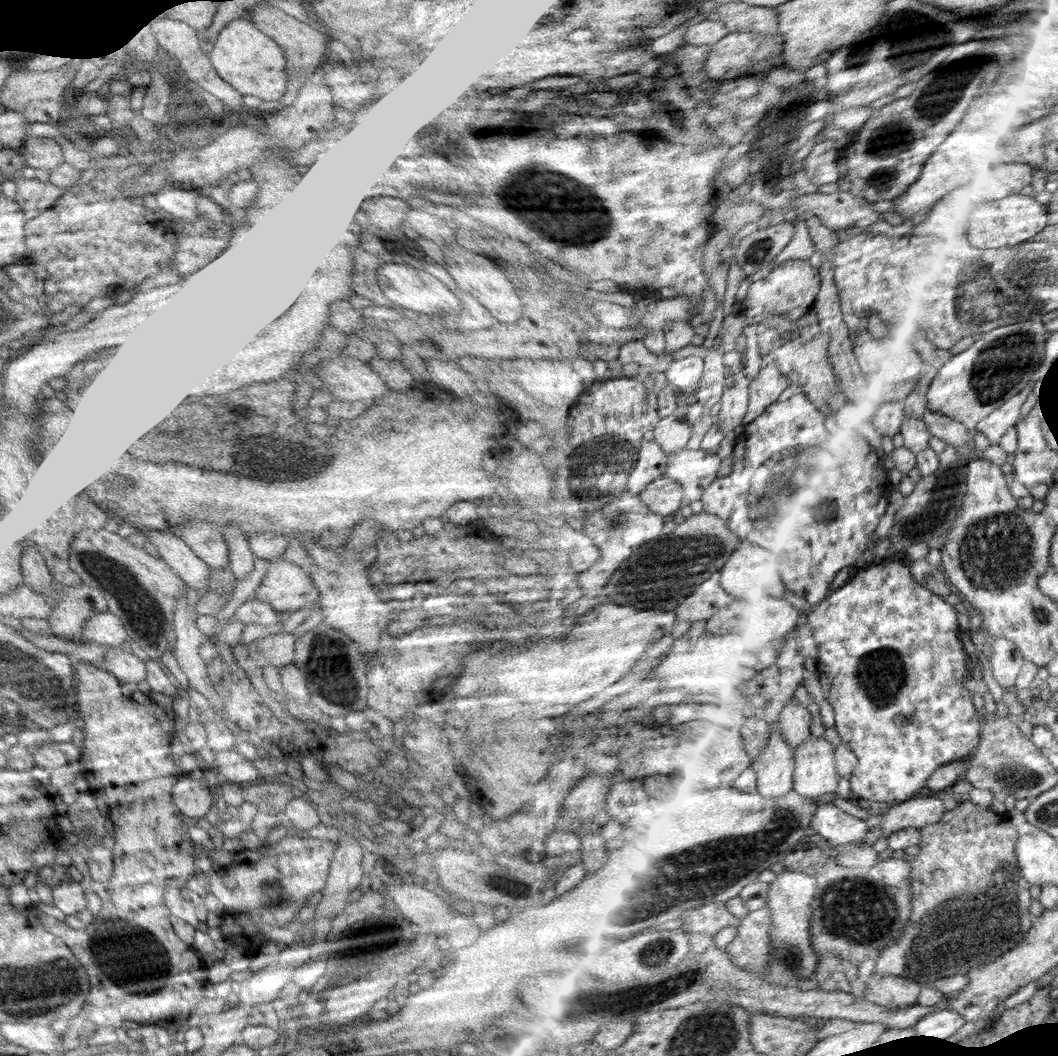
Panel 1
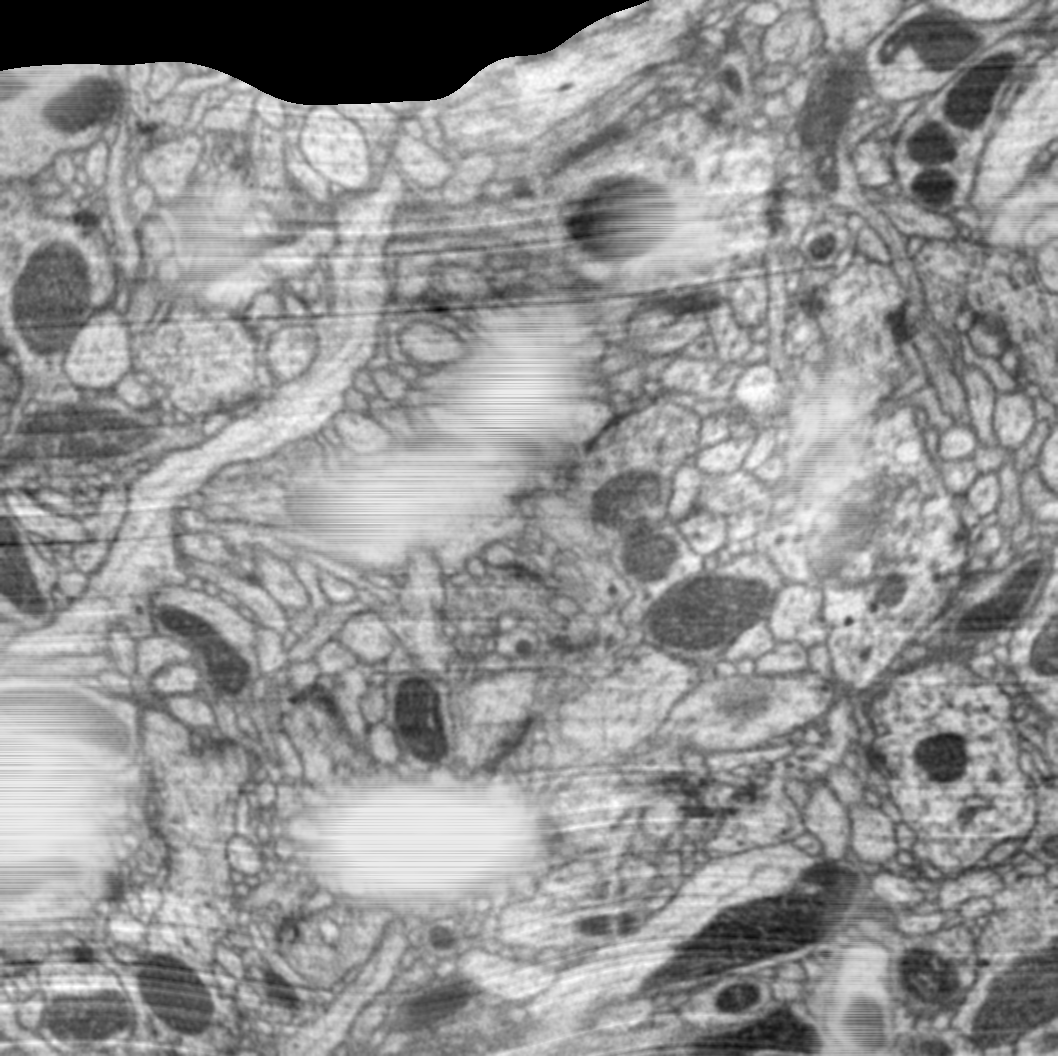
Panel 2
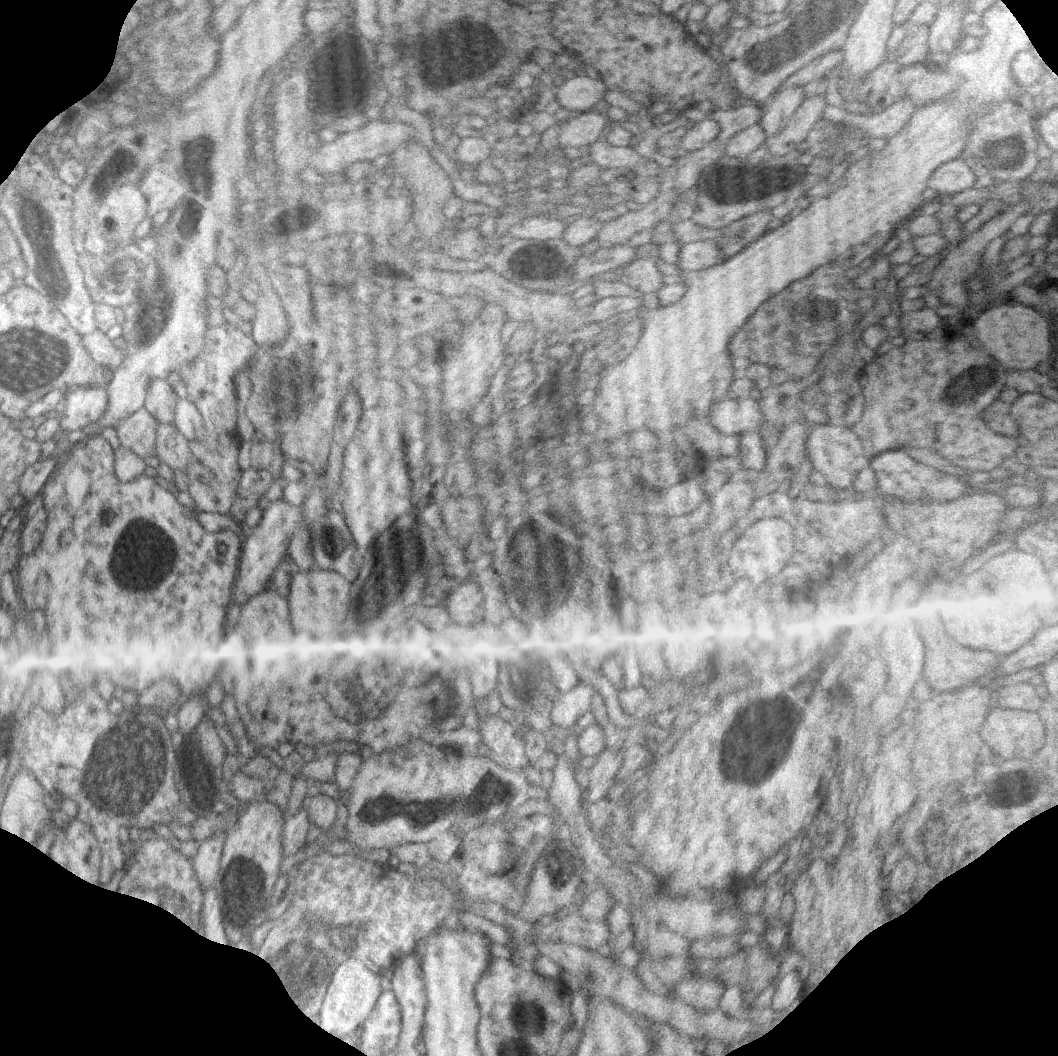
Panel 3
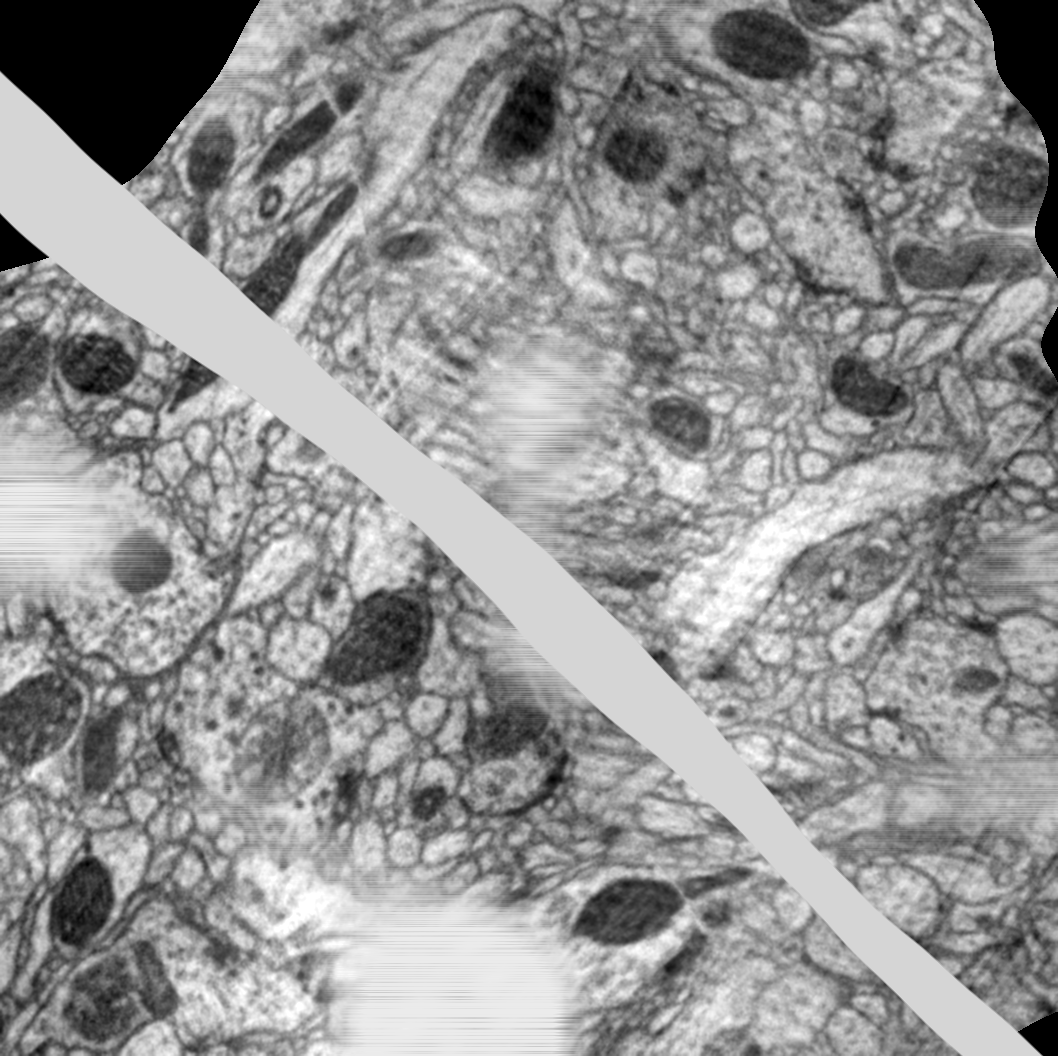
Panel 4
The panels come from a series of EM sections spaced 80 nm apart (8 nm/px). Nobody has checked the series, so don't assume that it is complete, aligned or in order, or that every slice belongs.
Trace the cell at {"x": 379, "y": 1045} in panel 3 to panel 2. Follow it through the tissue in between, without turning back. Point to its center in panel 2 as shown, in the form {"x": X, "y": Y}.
{"x": 1057, "y": 221}

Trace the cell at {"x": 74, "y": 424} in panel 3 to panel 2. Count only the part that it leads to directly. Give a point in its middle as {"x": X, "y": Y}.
{"x": 890, "y": 888}

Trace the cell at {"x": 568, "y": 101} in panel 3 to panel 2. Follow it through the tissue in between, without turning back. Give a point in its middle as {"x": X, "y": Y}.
{"x": 241, "y": 856}

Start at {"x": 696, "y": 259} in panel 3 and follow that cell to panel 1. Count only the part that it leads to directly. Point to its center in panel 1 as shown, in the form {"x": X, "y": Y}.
{"x": 204, "y": 539}

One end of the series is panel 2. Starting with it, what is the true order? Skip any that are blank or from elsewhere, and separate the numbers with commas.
2, 1, 4, 3

